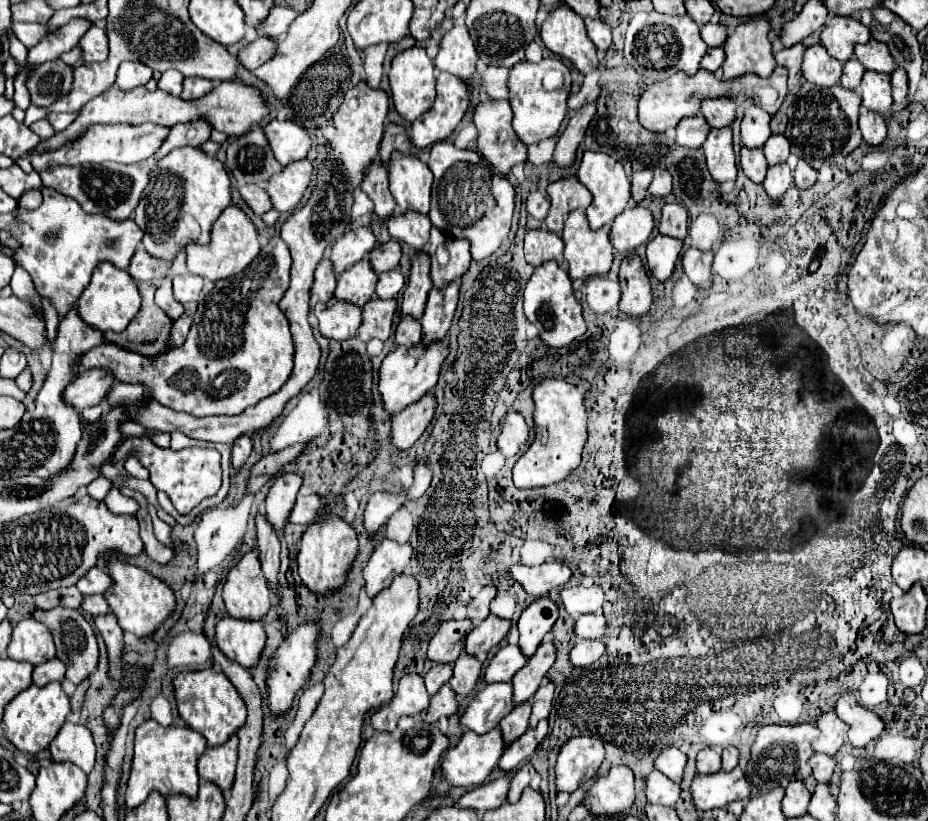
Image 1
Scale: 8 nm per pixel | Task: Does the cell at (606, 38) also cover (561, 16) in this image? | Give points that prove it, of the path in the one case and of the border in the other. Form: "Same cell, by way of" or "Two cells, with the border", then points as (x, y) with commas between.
Two cells, with the border (584, 18), (588, 37), (592, 40), (592, 43), (594, 43), (594, 45), (597, 47), (597, 50)

